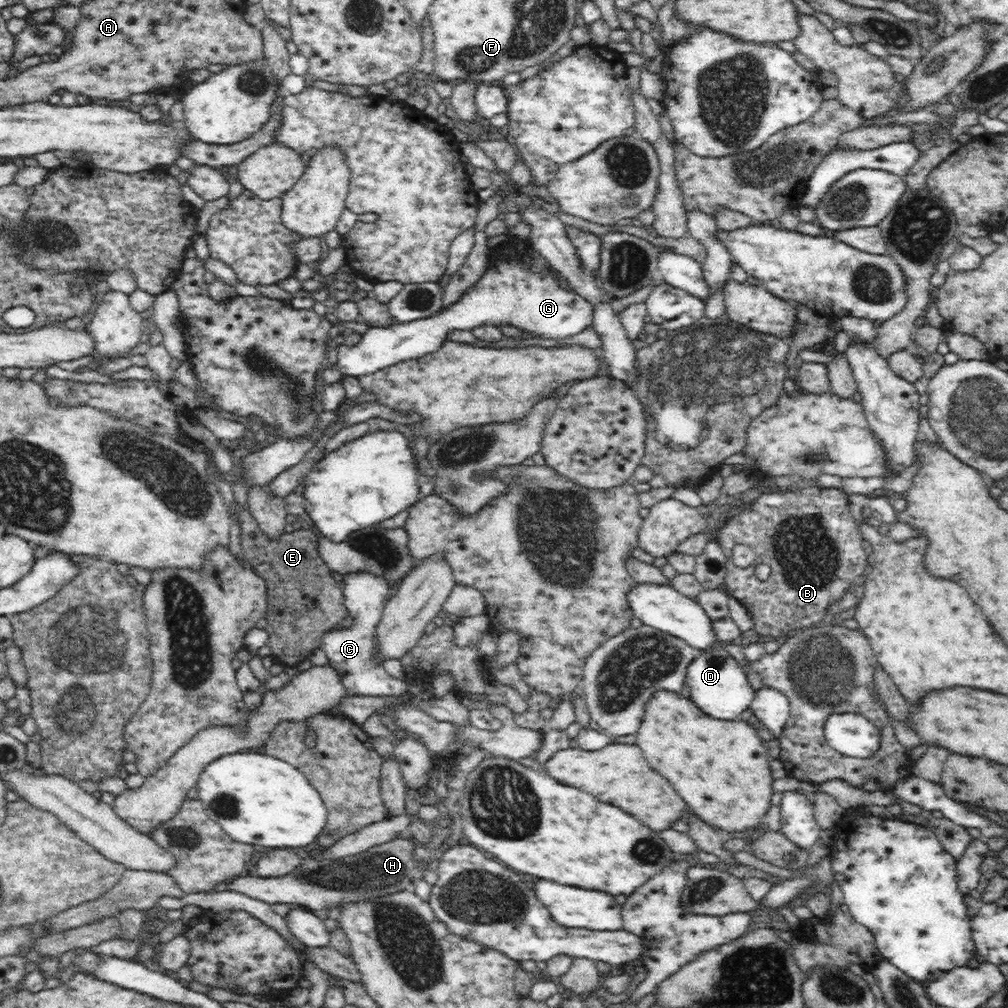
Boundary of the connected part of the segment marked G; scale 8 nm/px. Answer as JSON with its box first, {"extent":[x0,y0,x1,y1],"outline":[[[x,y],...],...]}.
{"extent":[336,238,593,378],"outline":[[[513,238],[510,246],[489,248],[486,270],[458,300],[448,303],[432,316],[412,322],[396,322],[389,327],[368,325],[354,345],[336,347],[337,367],[343,377],[358,378],[405,360],[420,358],[442,348],[454,330],[474,330],[480,326],[512,326],[529,336],[564,340],[580,334],[593,323],[593,308],[574,289],[562,286],[560,275],[545,257],[533,248],[532,241]]]}

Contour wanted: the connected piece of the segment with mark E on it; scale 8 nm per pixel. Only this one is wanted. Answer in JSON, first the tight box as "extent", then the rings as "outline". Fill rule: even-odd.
{"extent":[240,509,348,666],"outline":[[[242,509],[240,512],[240,546],[249,560],[251,566],[259,571],[259,575],[266,576],[266,585],[269,588],[269,611],[266,614],[266,628],[268,634],[268,647],[275,655],[272,660],[283,666],[298,666],[302,661],[306,661],[315,649],[322,645],[322,637],[341,628],[346,624],[348,610],[344,595],[342,595],[342,584],[338,583],[338,576],[330,571],[327,564],[317,551],[317,536],[306,529],[293,530],[292,532],[283,532],[277,536],[277,539],[266,535],[255,518],[249,513],[248,509]]]}

